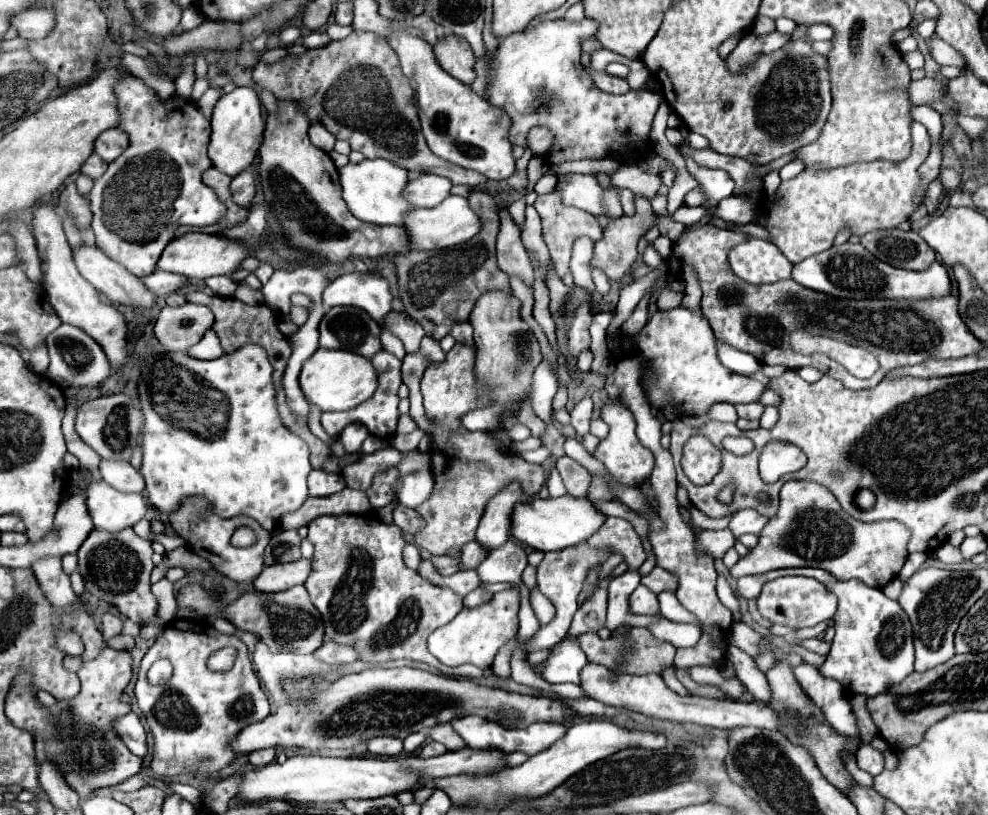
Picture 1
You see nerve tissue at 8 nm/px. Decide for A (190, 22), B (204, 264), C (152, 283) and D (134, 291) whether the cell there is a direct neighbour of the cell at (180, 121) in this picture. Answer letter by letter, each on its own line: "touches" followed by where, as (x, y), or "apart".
A: apart
B: touches (162, 252)
C: touches (149, 274)
D: touches (117, 262)

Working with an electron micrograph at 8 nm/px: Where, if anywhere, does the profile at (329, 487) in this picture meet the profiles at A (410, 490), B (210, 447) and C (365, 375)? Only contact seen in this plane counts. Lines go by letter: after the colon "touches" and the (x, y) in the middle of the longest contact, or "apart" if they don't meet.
A: apart
B: touches (307, 482)
C: apart

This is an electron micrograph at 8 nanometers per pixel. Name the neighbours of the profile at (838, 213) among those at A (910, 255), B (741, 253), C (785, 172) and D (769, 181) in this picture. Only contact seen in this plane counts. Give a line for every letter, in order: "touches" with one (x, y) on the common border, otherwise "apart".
A: touches (878, 229)
B: touches (781, 252)
C: touches (794, 176)
D: touches (775, 192)

